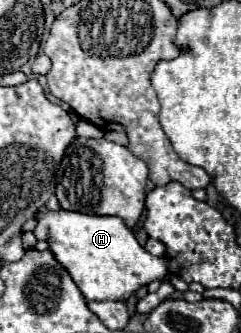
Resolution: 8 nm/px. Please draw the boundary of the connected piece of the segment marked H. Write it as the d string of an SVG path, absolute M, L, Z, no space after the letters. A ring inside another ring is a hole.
M43 210L37 214L37 218L39 224L33 230L37 240L49 242L57 262L65 266L87 300L127 300L141 286L147 286L153 280L163 280L169 274L167 264L157 256L151 256L117 216L89 216L67 210Z

